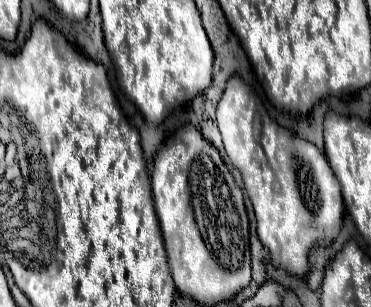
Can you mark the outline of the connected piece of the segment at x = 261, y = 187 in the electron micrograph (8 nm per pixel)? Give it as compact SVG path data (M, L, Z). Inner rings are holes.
M238 76L226 84L218 102L216 122L230 162L242 172L258 222L258 238L270 262L294 276L306 276L312 248L328 246L342 226L344 202L340 184L332 176L326 156L312 142L296 138L290 130L270 120L260 98ZM256 108L260 114L260 138L254 138Z

